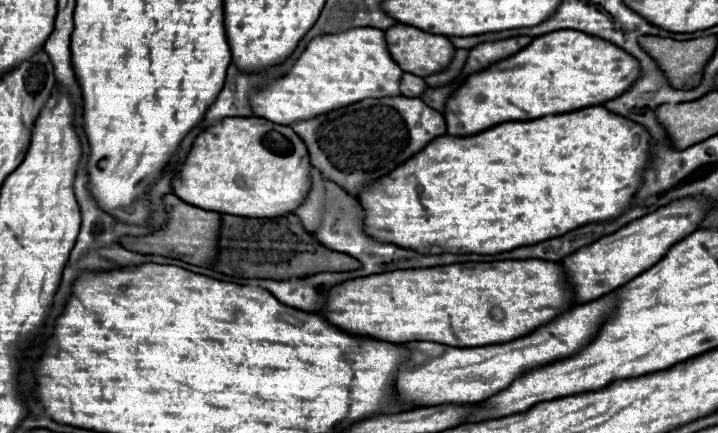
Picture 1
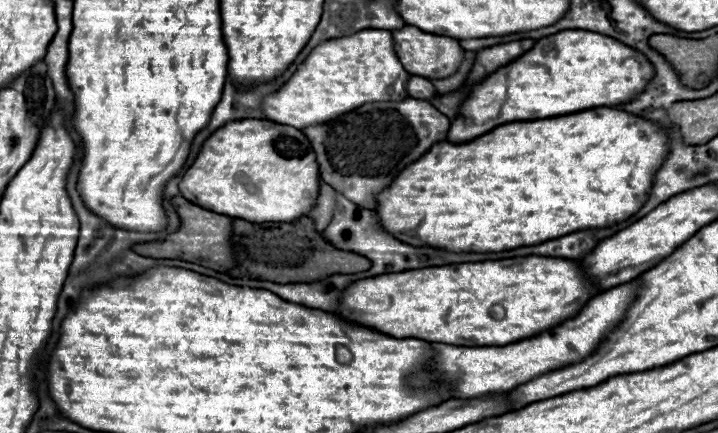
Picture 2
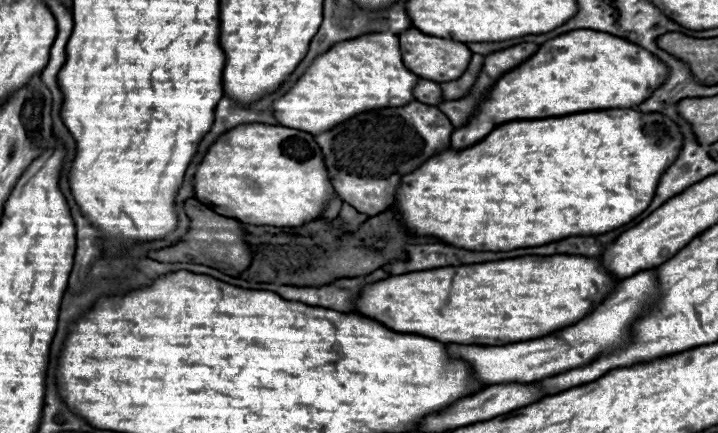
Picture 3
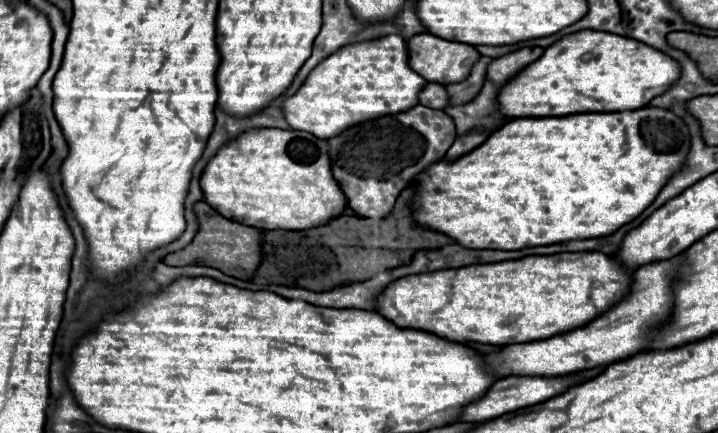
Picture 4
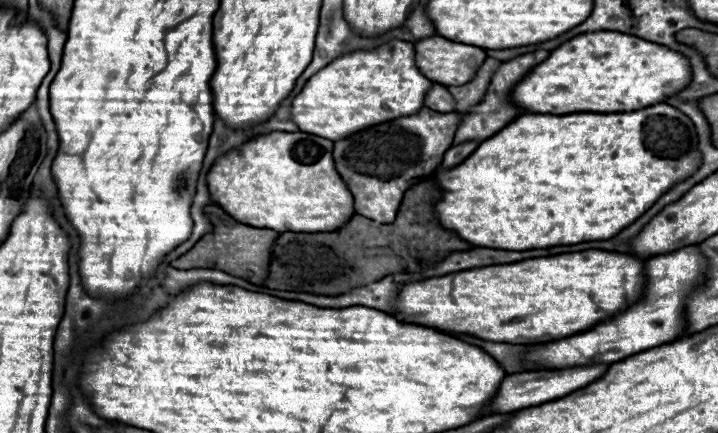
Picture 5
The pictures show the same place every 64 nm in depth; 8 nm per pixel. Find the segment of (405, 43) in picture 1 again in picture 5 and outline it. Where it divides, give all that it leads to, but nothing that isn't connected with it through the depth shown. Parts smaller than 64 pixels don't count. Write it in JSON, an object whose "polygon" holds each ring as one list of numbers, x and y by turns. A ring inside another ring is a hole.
{"polygon":[[436,36,436,38,426,38,424,42,416,42,416,58,420,72,432,82,438,82,442,86,462,86,476,76,478,68,486,60,486,52,476,46,468,46]]}

